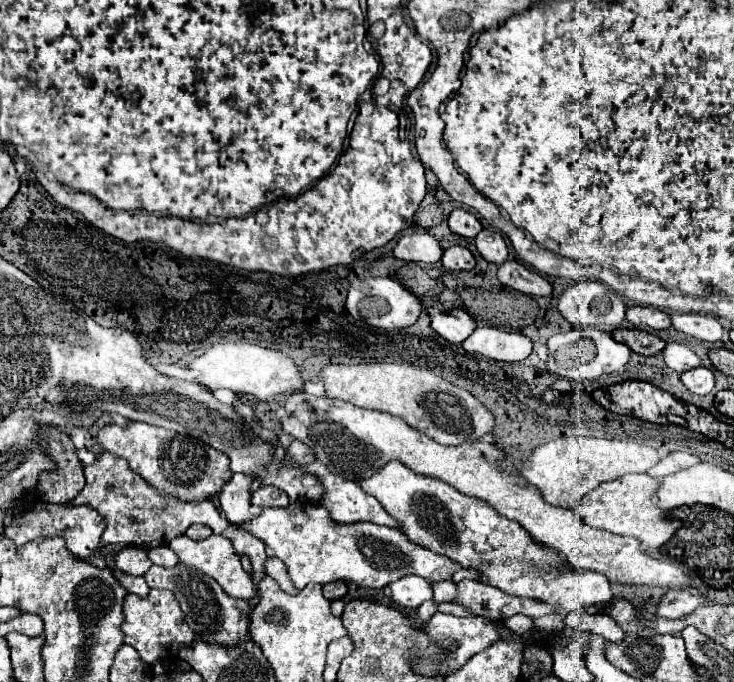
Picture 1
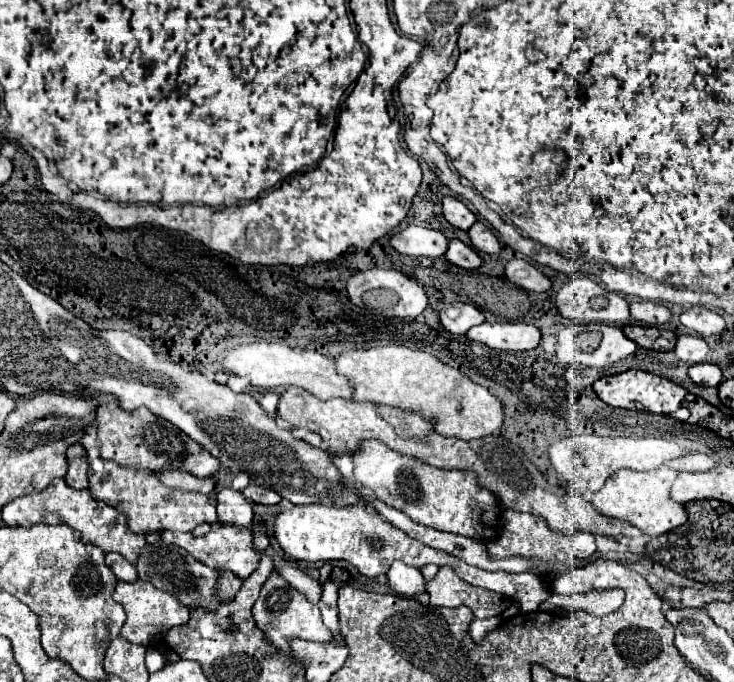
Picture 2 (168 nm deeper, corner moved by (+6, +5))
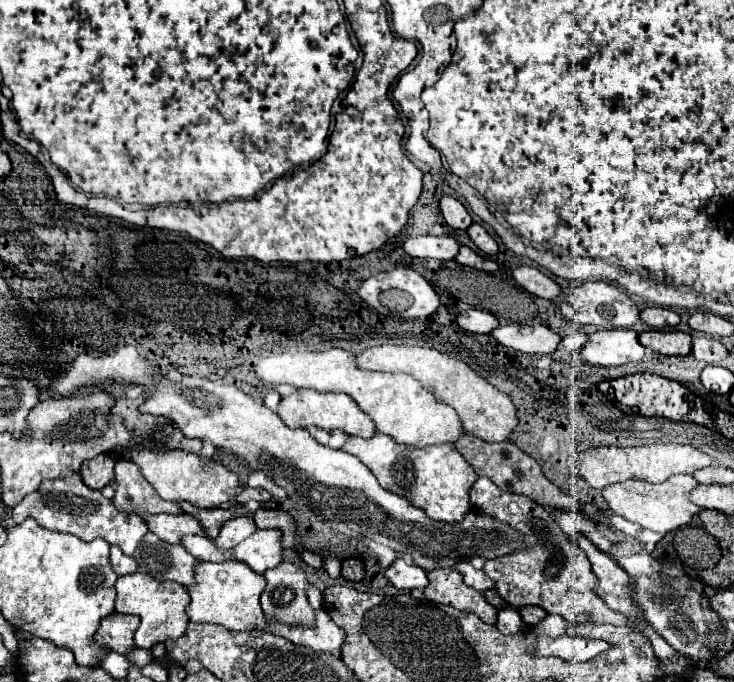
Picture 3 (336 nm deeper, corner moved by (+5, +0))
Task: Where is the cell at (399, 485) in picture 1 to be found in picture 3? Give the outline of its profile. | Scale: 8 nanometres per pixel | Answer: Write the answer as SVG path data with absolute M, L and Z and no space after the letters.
M375 433L375 437L371 439L349 437L343 445L343 451L359 457L359 461L363 461L371 469L383 489L409 499L411 505L423 509L425 515L433 521L459 523L473 509L469 489L477 481L477 473L451 443L417 449L397 445L391 437Z

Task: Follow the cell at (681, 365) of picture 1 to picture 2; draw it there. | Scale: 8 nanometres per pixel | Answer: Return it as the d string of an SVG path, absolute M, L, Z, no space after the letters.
M686 334L686 336L680 336L678 338L678 344L674 348L676 356L684 362L690 362L690 364L698 364L698 362L704 362L710 348L706 344L704 338L700 336L692 336L692 334Z

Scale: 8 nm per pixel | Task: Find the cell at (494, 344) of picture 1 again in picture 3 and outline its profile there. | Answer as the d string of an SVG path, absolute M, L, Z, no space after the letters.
M499 325L491 331L491 337L495 337L503 347L515 349L521 353L553 353L559 345L559 335L555 335L545 325Z

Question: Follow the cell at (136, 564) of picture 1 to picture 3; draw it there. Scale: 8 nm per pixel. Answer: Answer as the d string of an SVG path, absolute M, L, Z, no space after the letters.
M77 473L63 479L43 481L39 491L23 497L19 505L13 507L13 521L23 523L27 517L35 519L41 527L77 535L81 541L93 541L97 537L105 539L109 545L117 545L123 553L133 555L139 541L147 535L145 521L135 513L121 513L113 509L113 503L101 495L101 491L89 489Z

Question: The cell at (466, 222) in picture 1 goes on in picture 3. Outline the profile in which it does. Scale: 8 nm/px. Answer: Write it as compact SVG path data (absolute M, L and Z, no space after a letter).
M441 197L441 213L443 213L447 225L453 229L465 231L471 225L471 215L461 205L461 201L457 201L455 197Z

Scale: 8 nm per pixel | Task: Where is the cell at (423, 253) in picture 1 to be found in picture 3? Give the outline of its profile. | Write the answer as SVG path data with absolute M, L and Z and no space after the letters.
M417 235L403 241L403 251L411 257L451 261L459 251L459 243L447 235Z

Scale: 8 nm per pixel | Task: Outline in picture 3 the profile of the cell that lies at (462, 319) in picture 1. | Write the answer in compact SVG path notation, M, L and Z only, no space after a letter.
M469 309L459 313L455 323L467 333L491 333L491 329L499 325L499 321L491 313L479 309Z

